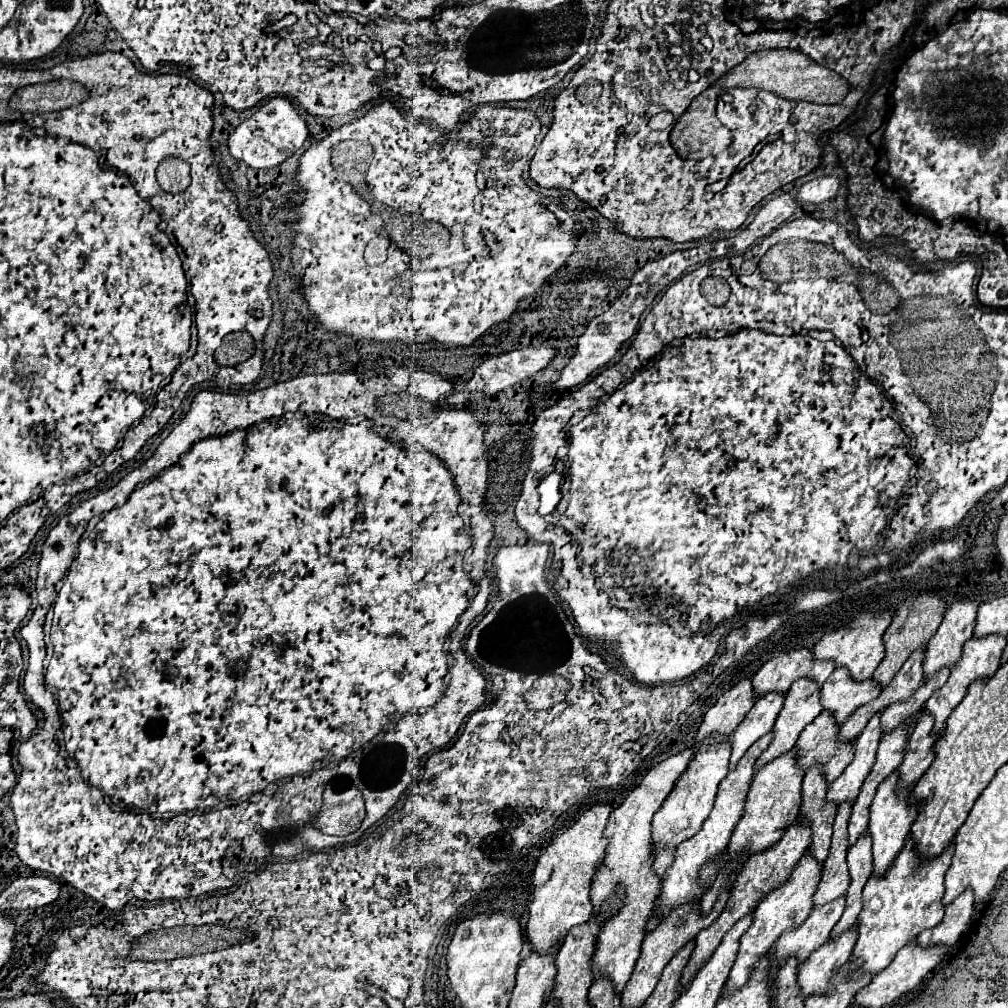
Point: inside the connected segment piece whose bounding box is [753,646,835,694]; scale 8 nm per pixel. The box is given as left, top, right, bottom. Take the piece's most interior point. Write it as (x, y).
(778, 673)

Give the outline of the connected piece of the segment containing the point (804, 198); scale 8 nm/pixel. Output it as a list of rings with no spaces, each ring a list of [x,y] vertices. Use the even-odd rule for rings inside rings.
[[[821,176],[815,180],[809,180],[801,186],[797,200],[799,202],[811,202],[811,204],[819,204],[825,200],[831,200],[837,190],[839,190],[839,178],[837,176]]]

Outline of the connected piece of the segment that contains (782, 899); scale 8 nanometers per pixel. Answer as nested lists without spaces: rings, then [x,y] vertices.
[[[803,856],[799,860],[799,864],[795,866],[795,872],[791,872],[791,880],[787,880],[787,884],[783,884],[783,888],[775,888],[775,892],[769,892],[759,902],[759,906],[755,908],[755,920],[753,920],[751,928],[741,936],[739,954],[737,954],[737,960],[733,964],[733,970],[729,974],[723,994],[739,990],[749,980],[749,974],[751,974],[751,968],[755,966],[755,962],[771,950],[771,946],[777,942],[777,938],[783,934],[783,930],[787,930],[791,926],[795,928],[805,922],[805,918],[809,916],[809,912],[813,908],[811,900],[813,900],[821,874],[823,874],[823,864],[819,864],[815,860],[815,856]]]

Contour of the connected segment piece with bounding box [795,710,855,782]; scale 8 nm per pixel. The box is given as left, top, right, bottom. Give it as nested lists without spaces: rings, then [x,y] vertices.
[[[821,712],[799,736],[799,764],[807,770],[809,766],[821,764],[827,782],[833,782],[853,760],[853,744],[843,744],[837,740],[839,724],[831,712]]]

